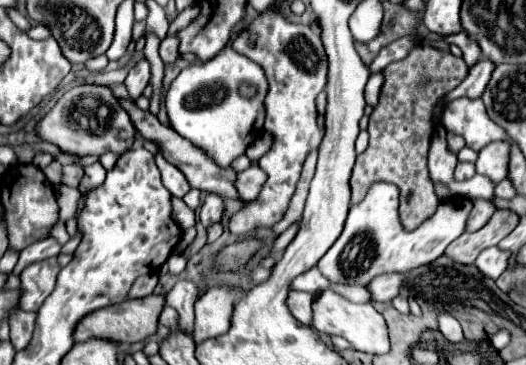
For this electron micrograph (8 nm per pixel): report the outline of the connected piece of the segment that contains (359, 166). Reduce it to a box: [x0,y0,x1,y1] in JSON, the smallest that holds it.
[349,46,469,230]

